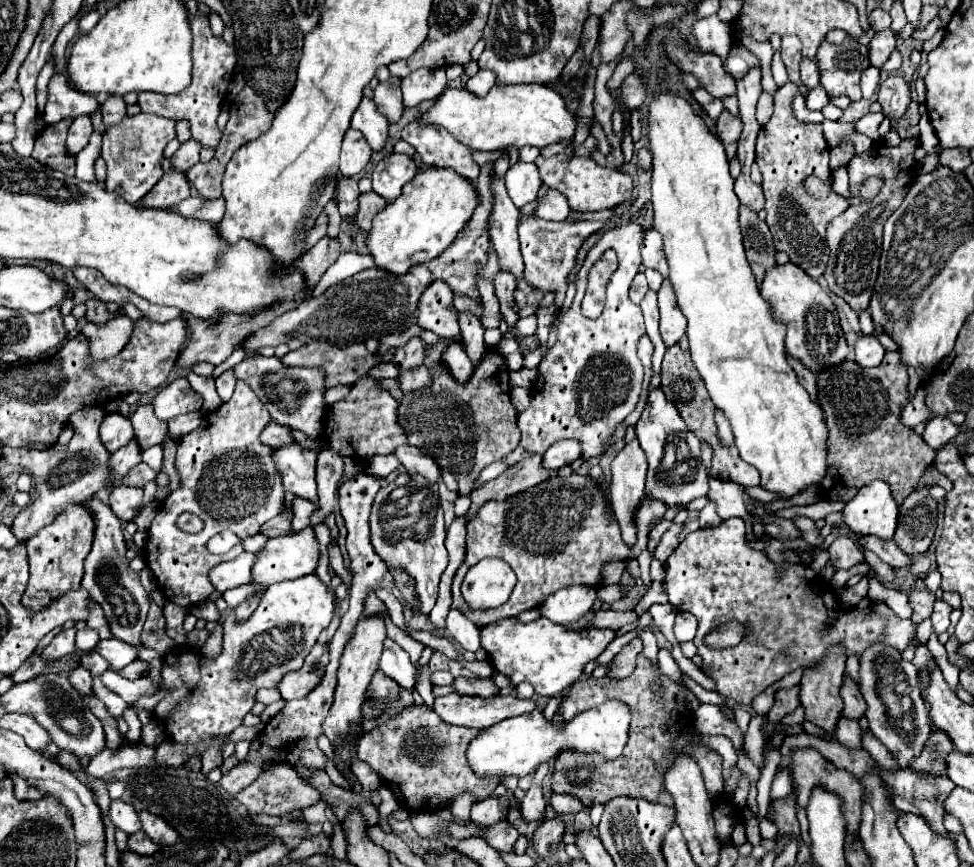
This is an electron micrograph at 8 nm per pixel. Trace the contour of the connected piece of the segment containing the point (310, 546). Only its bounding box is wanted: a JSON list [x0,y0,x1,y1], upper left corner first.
[252,526,320,586]

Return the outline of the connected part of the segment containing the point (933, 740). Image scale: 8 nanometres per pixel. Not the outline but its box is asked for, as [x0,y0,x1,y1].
[910,726,954,776]

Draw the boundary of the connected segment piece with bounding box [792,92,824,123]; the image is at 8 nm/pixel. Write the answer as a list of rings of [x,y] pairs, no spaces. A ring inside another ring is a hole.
[[[798,92],[792,103],[794,116],[800,122],[822,123],[824,116],[821,111],[811,111],[806,107],[805,98]]]

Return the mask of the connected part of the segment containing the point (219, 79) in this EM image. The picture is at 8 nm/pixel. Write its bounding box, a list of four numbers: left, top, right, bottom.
[138,14,236,148]

